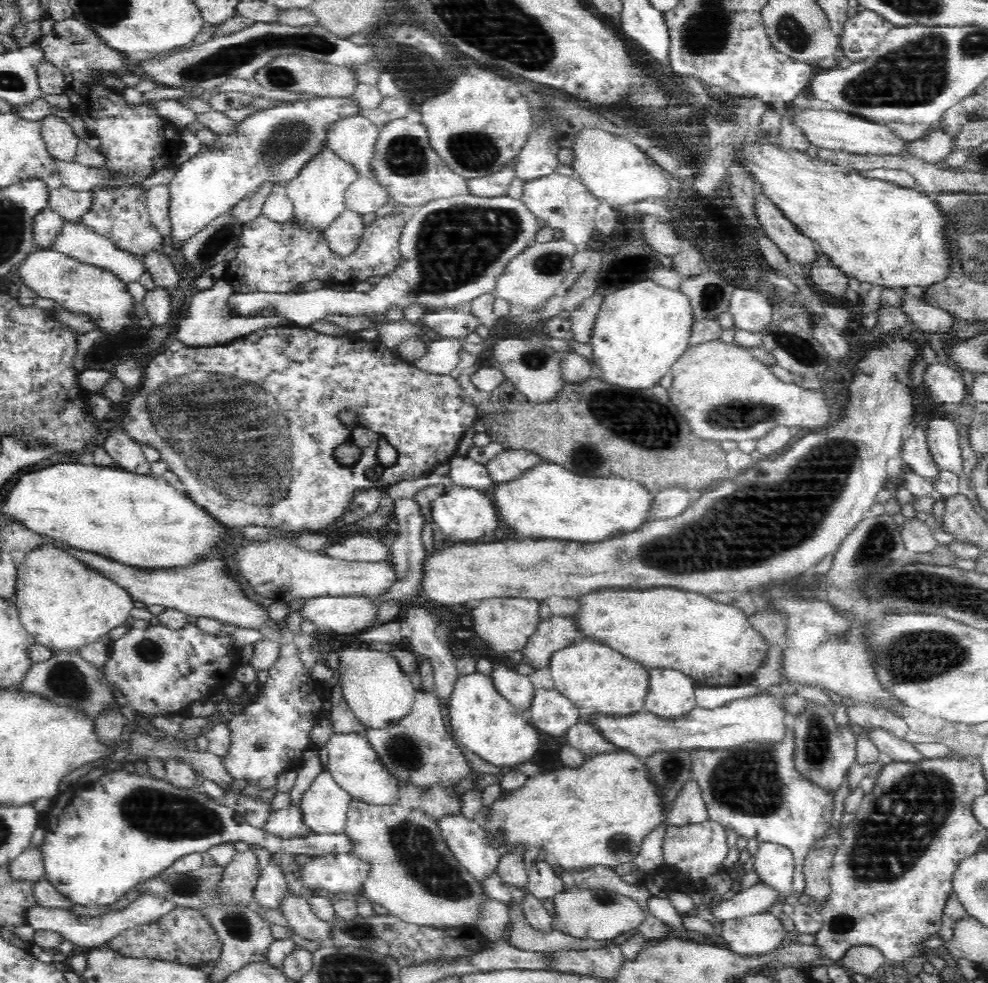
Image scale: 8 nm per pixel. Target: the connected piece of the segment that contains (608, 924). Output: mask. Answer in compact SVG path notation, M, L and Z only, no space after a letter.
M574 886L574 888L565 888L558 893L552 900L550 930L562 932L572 938L609 942L619 940L629 930L637 928L645 918L643 911L634 900L619 896L617 892L608 889Z

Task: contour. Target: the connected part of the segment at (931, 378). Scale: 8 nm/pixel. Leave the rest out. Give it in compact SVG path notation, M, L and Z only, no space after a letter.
M931 364L926 368L923 386L928 388L928 398L936 404L962 404L966 396L966 388L962 375L944 364Z

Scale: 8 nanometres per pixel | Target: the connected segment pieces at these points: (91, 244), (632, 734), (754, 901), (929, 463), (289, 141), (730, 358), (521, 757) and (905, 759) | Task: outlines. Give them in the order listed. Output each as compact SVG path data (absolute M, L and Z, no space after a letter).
M65 221L64 228L59 238L55 240L53 249L78 262L84 262L84 264L94 265L101 269L108 270L126 284L138 282L140 276L147 271L141 257L126 251L118 250L108 239L96 233L92 233L92 231L86 229L84 225L80 225L80 223L69 223Z
M766 694L756 698L735 700L720 708L709 709L697 706L678 718L662 718L660 715L642 710L630 715L588 714L581 720L614 747L644 759L656 750L728 748L754 738L780 740L783 722L789 721L790 717L778 702L779 699Z
M760 882L739 891L731 900L716 905L713 914L725 921L764 913L780 900L781 895L782 893L772 885Z
M914 428L912 438L908 438L908 436L910 434L907 432L900 448L900 458L903 458L905 464L916 474L934 478L934 481L937 482L940 470L936 468L936 464L930 457L924 428Z
M351 96L341 97L289 97L283 105L269 108L263 113L256 113L254 116L241 122L243 135L237 137L219 137L224 142L223 149L206 151L202 149L191 159L182 160L181 167L178 169L173 179L169 183L169 208L168 221L170 221L170 246L174 250L182 250L188 239L202 232L222 212L230 210L234 204L242 200L242 196L250 194L256 190L264 180L279 180L284 183L294 176L312 158L312 154L318 154L318 150L325 145L324 130L326 124L334 122L336 118L360 115L362 110L360 103Z
M714 339L689 346L668 373L672 376L672 384L667 389L668 399L690 426L692 435L702 442L758 440L779 425L816 431L830 423L829 407L821 390L805 390L796 384L781 382L768 366L756 359L746 347L739 347L735 342L726 343L722 339Z
M473 672L459 677L449 699L450 724L456 738L460 740L459 744L478 754L482 760L494 766L514 767L516 764L530 762L538 754L542 746L538 730L500 696L488 675Z
M877 728L869 733L869 737L880 752L884 752L892 758L892 762L919 765L928 760L922 754L920 747L895 737L884 729Z

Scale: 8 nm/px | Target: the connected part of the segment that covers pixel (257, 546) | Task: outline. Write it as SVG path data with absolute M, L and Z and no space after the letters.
M282 537L282 539L279 541L270 541L269 543L248 543L237 550L237 555L235 558L237 559L239 571L241 572L242 576L247 578L247 581L252 586L256 594L258 594L258 596L264 596L264 598L272 598L274 601L285 600L286 602L292 602L292 600L296 600L296 598L311 599L312 597L322 596L344 596L344 594L363 594L364 596L378 597L383 595L387 590L390 590L390 588L392 588L392 586L398 582L398 571L391 560L382 562L348 562L345 560L338 560L335 558L330 558L327 554L320 555L320 553L316 551L305 551L304 549L300 549L299 547L296 547L296 545L292 544L288 537Z

